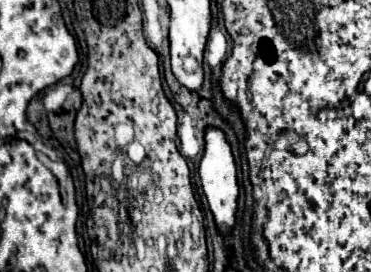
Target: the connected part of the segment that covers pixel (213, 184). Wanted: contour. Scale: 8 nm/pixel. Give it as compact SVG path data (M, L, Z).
M208 129L206 131L206 149L204 149L204 157L200 161L200 181L202 181L202 189L204 195L208 199L208 205L214 213L214 219L226 225L234 225L234 213L236 213L236 199L238 199L238 179L236 179L236 165L234 165L234 157L230 151L230 145L226 141L226 135L220 129Z

